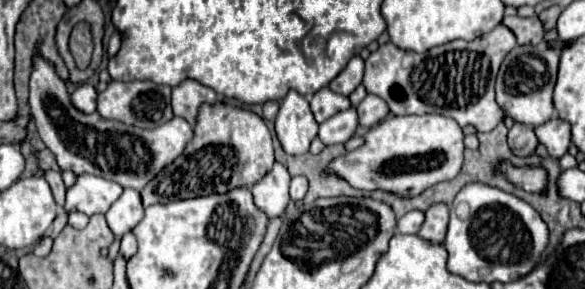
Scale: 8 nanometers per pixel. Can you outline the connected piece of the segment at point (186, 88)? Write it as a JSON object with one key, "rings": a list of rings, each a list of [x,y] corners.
{"rings":[[[185,78],[181,84],[177,84],[173,88],[173,96],[171,96],[171,106],[173,106],[173,114],[185,118],[189,124],[195,122],[197,118],[197,106],[203,102],[217,102],[217,94],[213,88],[199,84],[197,80]]]}

